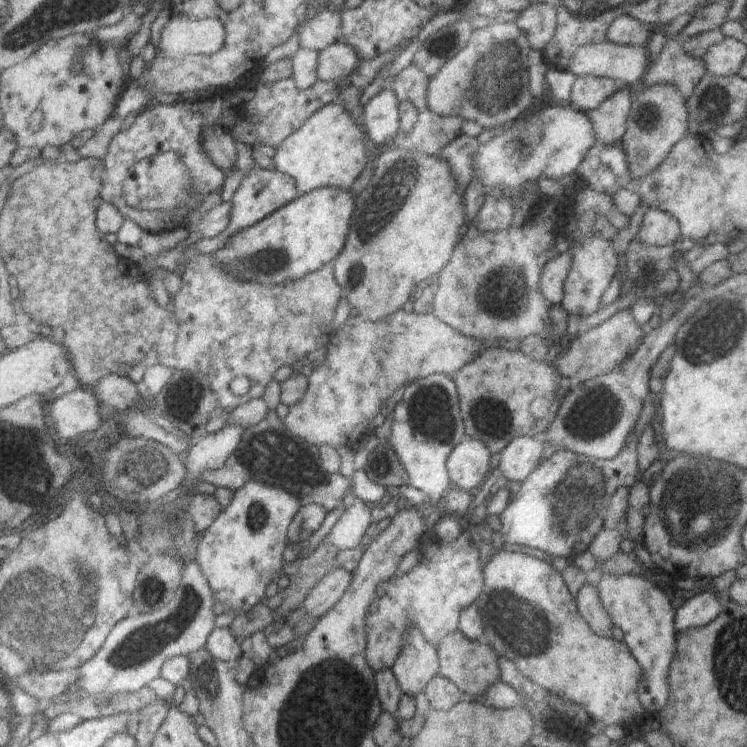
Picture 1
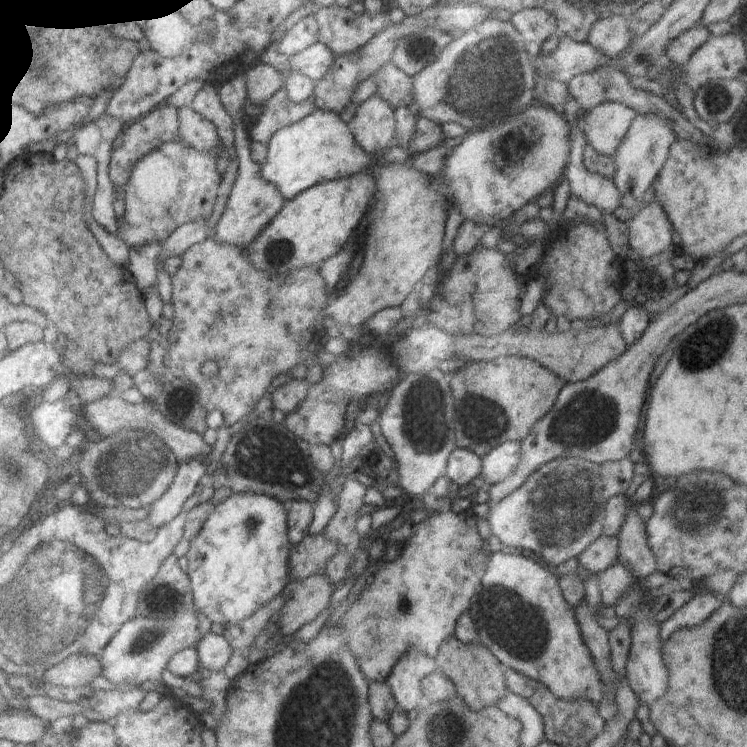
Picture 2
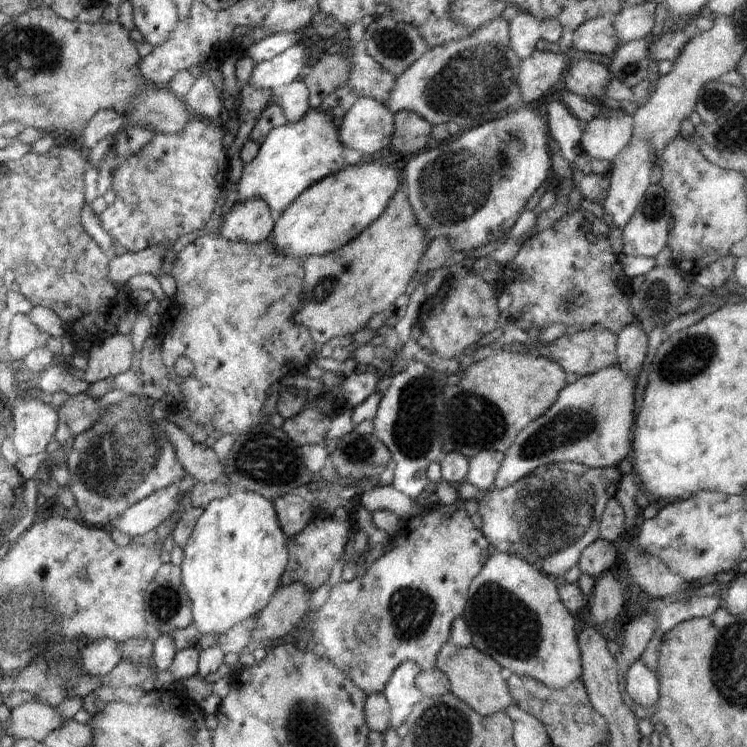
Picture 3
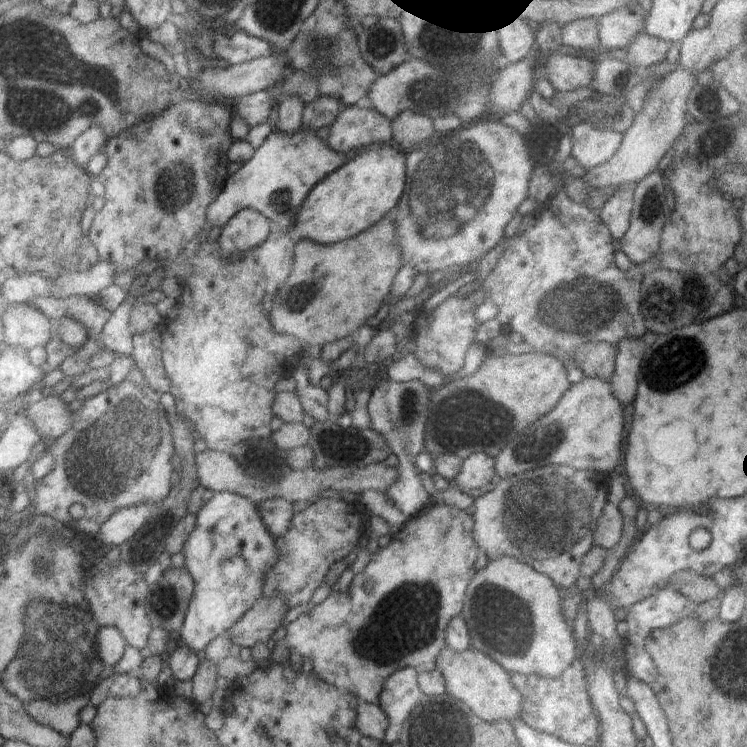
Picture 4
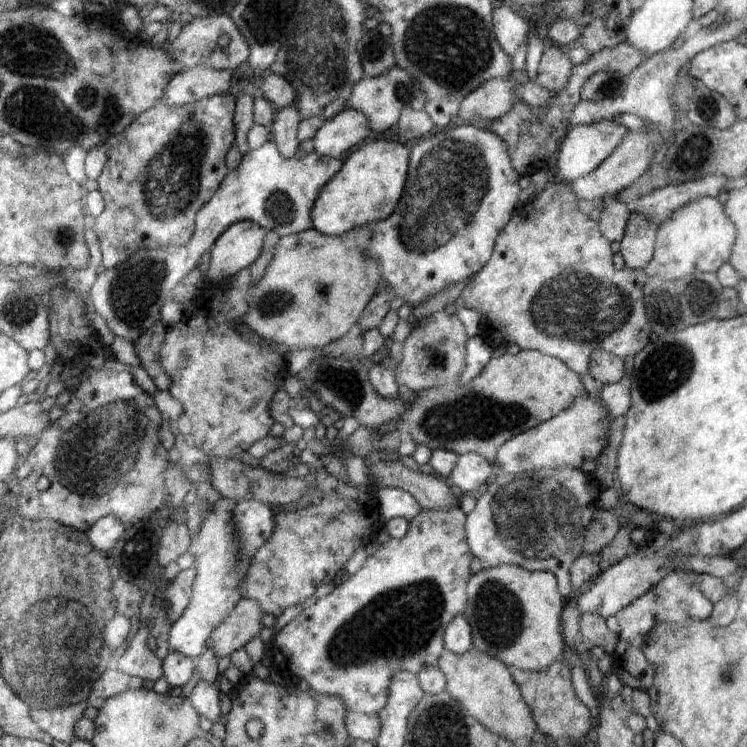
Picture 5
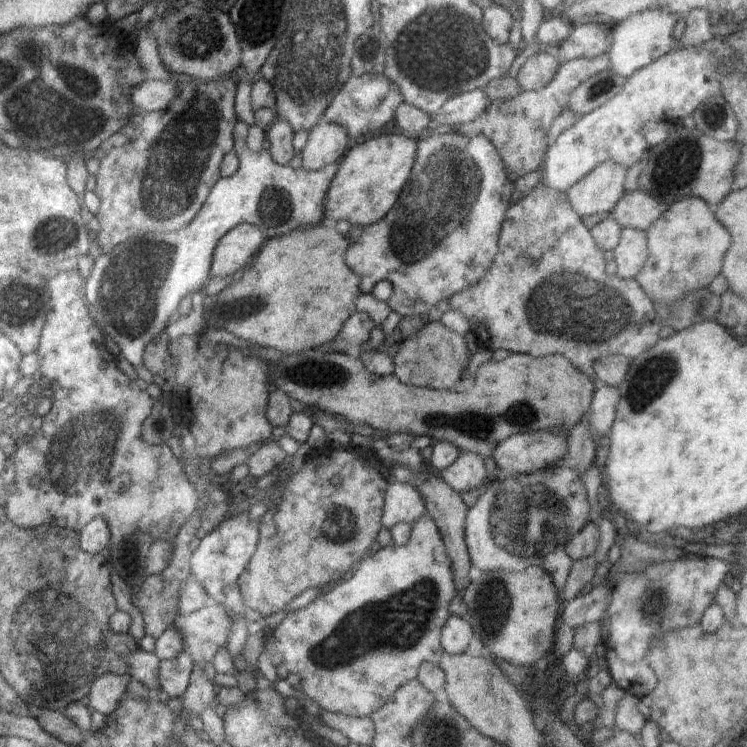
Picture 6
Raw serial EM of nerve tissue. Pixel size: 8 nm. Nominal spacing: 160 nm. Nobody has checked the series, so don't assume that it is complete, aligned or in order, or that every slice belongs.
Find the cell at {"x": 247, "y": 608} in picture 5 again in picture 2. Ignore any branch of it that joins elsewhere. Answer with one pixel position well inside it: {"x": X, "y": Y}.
{"x": 307, "y": 598}

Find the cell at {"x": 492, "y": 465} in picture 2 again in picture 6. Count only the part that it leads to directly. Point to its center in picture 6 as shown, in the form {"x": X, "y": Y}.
{"x": 469, "y": 473}

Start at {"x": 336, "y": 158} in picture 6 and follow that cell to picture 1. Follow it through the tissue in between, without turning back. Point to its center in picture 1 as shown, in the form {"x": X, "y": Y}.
{"x": 382, "y": 116}

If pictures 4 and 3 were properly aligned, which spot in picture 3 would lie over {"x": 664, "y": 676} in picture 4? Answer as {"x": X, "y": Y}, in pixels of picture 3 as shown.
{"x": 664, "y": 676}

